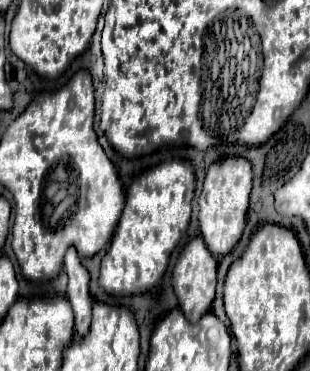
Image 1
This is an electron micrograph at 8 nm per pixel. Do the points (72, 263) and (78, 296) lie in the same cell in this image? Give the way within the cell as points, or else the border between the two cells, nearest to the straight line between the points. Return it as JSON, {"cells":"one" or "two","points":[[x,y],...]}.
{"cells":"one","points":[[83,290],[79,296]]}

